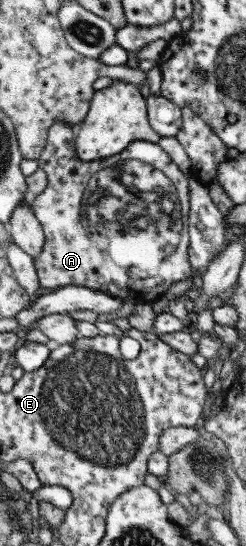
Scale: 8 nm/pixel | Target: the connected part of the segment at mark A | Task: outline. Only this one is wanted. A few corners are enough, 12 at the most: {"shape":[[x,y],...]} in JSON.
{"shape":[[47,129],[42,292],[152,303],[191,275],[187,179]]}

